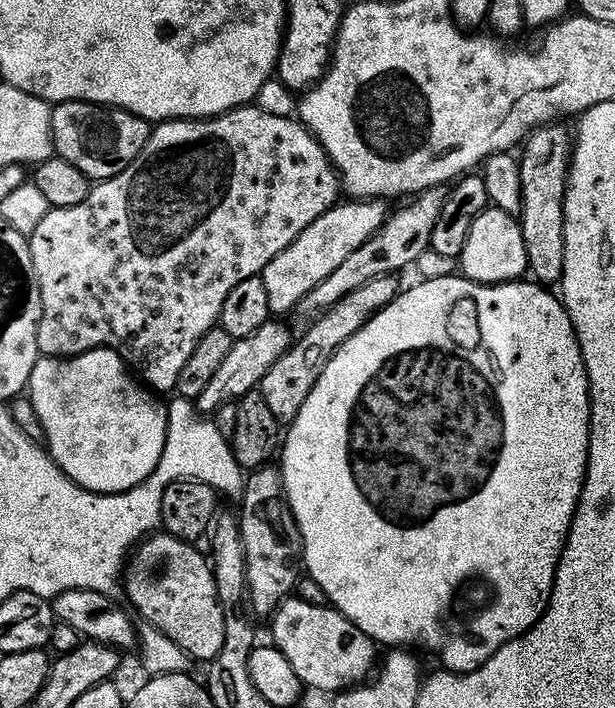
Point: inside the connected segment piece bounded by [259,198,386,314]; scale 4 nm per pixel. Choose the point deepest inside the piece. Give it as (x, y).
(292, 273)

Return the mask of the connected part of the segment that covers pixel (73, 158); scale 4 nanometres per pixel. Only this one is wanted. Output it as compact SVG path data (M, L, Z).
M61 100L52 104L53 153L66 158L66 162L82 170L92 182L109 180L114 174L126 170L126 166L138 158L142 146L146 146L146 138L152 129L153 125L141 116L106 104L91 104L85 100Z

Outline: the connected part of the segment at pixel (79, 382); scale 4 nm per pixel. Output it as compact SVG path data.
M91 348L88 352L80 352L77 356L40 356L34 362L34 370L28 379L26 394L31 398L34 410L38 410L38 418L42 422L48 455L59 466L61 472L65 472L78 486L91 492L125 492L131 488L139 488L145 478L156 469L156 463L162 454L162 446L168 433L168 409L163 403L159 404L155 400L157 397L143 383L133 379L124 359L114 349Z

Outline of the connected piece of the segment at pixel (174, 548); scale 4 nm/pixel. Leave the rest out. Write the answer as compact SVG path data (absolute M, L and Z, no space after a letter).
M165 532L142 540L127 561L122 586L143 621L162 630L191 659L209 662L222 650L224 614L211 563L193 544Z

